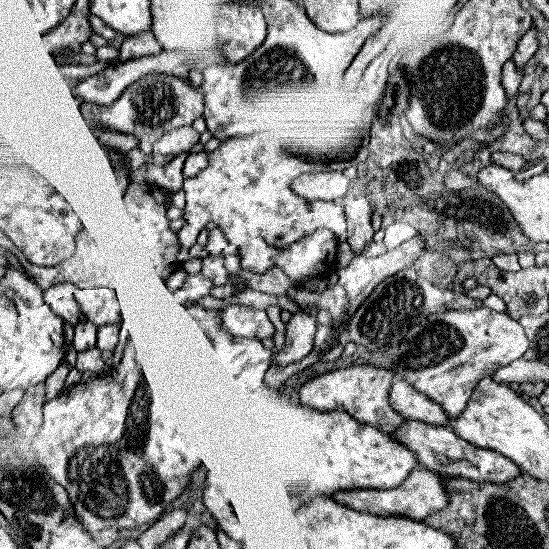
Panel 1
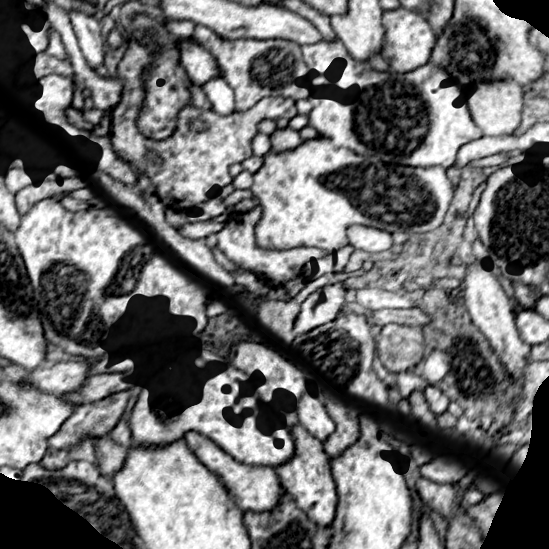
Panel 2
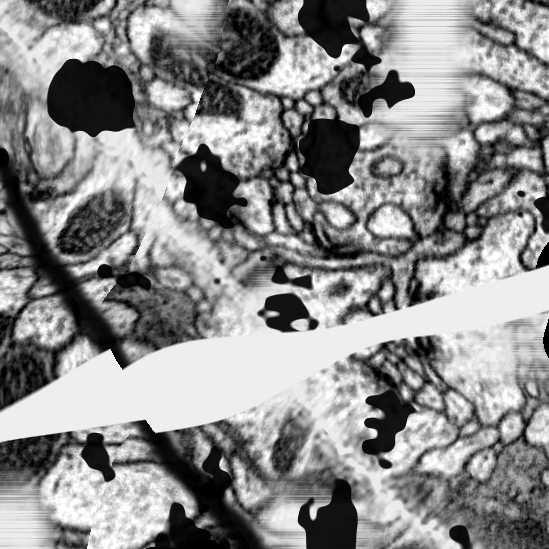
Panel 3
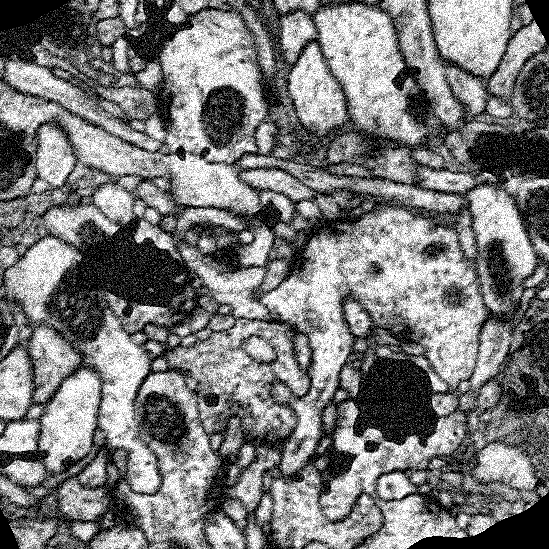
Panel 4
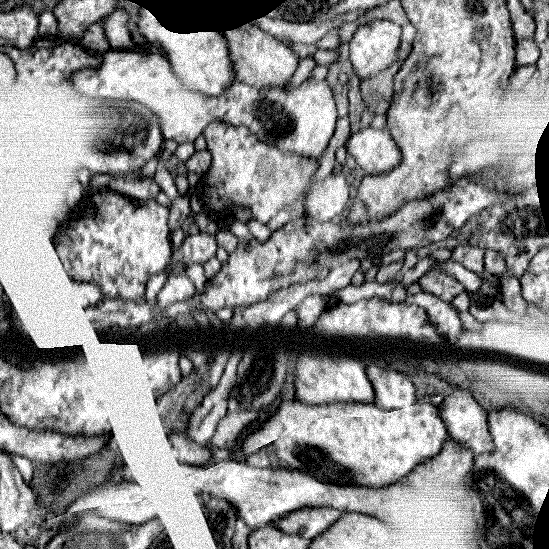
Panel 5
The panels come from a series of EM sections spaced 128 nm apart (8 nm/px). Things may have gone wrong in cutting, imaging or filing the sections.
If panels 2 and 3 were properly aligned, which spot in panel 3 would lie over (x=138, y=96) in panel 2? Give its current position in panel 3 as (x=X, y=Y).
(x=442, y=182)

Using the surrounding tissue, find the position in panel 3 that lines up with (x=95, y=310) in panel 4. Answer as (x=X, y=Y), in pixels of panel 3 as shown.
(x=247, y=71)

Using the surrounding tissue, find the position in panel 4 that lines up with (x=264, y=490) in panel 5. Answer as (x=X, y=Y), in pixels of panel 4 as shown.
(x=459, y=120)

